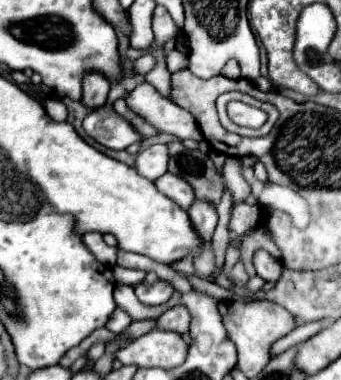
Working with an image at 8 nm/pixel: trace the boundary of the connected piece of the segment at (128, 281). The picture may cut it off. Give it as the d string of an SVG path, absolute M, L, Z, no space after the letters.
M112 267L114 271L114 279L122 285L136 285L140 281L144 281L146 271L138 271L138 269L126 269L126 267Z

